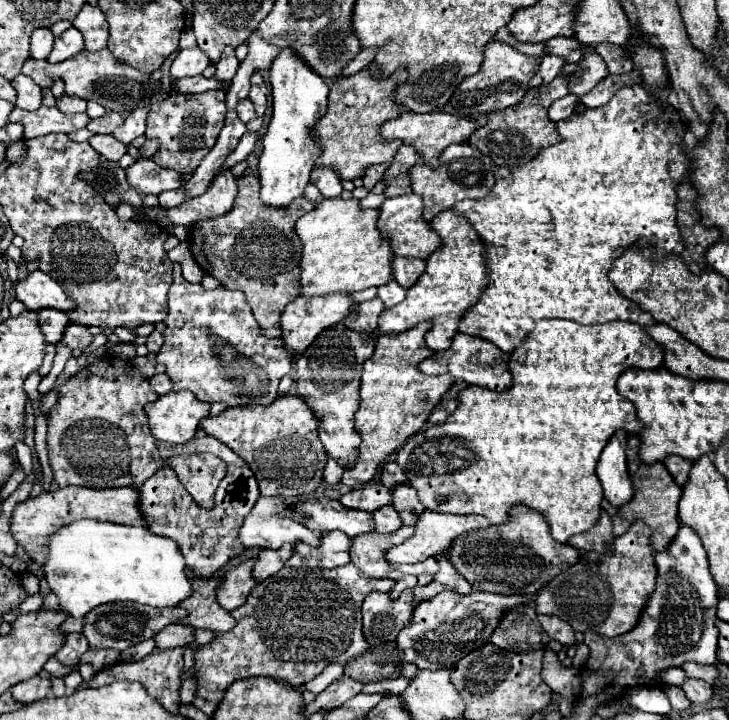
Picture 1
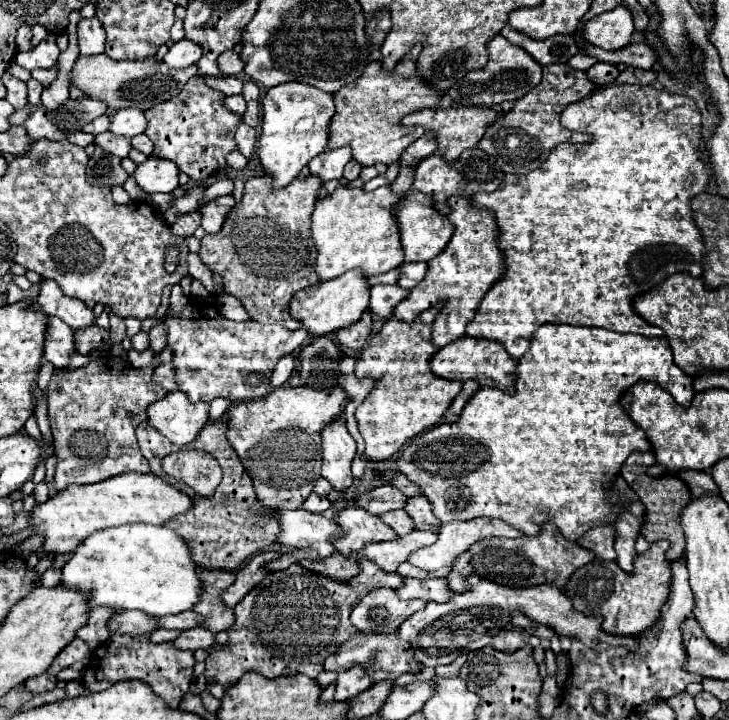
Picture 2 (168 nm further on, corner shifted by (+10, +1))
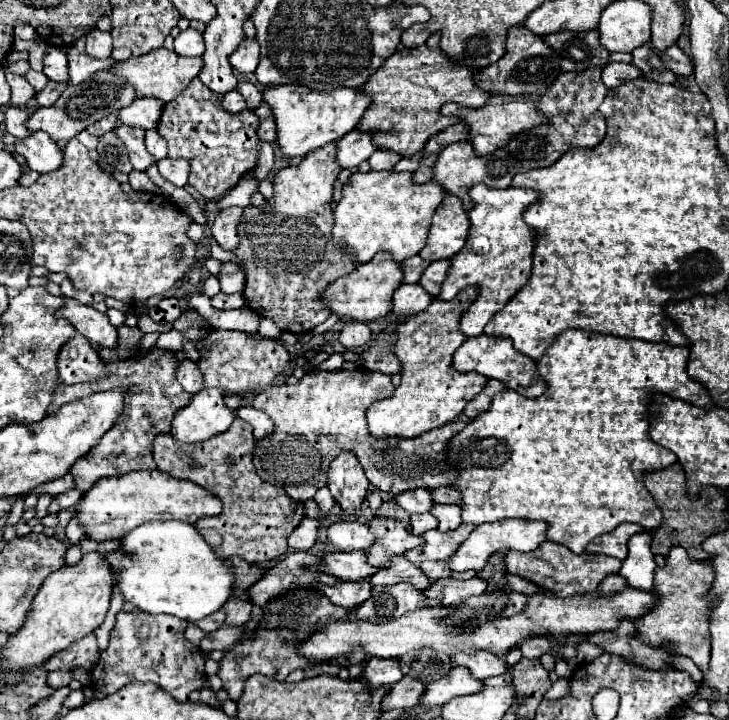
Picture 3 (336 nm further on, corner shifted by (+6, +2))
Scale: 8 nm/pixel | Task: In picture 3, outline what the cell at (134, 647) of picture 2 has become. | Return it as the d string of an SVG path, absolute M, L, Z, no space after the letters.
M139 609L129 613L121 611L111 631L109 647L101 651L101 659L93 667L93 685L101 695L115 693L131 681L149 681L161 685L177 701L187 701L189 693L203 687L203 663L205 657L199 647L185 639L185 627L189 623L169 615L149 615Z

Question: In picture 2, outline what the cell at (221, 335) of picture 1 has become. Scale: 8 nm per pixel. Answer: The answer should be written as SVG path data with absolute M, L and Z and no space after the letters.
M179 284L172 287L170 295L171 308L165 316L165 324L167 324L167 346L175 352L173 356L173 364L177 368L177 384L179 390L183 390L185 394L189 394L191 402L211 402L215 398L229 398L233 402L241 402L241 400L255 400L255 398L263 398L265 394L269 394L271 386L271 372L277 364L277 360L283 354L295 352L305 338L309 336L309 330L299 328L299 330L289 330L281 324L259 324L259 322L231 322L227 318L223 318L217 310L217 306L210 304L196 304L184 295Z

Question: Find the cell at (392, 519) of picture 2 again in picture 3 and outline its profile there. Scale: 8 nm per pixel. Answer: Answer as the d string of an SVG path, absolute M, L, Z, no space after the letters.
M421 513L421 515L411 515L411 533L413 535L423 535L429 529L437 527L437 519L431 513Z

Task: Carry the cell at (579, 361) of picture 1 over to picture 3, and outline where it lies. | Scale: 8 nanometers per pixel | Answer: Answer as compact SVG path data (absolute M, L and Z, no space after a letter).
M567 329L561 335L557 335L557 341L553 341L551 349L545 351L545 357L541 357L541 361L537 361L537 371L543 377L543 381L547 383L545 393L539 399L525 399L519 393L511 391L511 389L503 389L499 393L495 393L495 397L491 399L491 407L487 411L483 411L481 415L477 415L473 421L469 421L465 425L465 429L461 433L457 433L455 437L451 437L449 441L449 449L447 449L447 459L449 459L449 469L457 475L457 489L461 493L461 519L467 525L481 525L487 521L499 521L499 519L507 519L507 517L517 517L517 519L539 519L539 521L547 521L549 529L547 529L547 539L565 545L567 549L571 549L573 553L583 553L585 545L595 539L597 535L609 533L613 531L619 523L629 521L629 523L637 523L645 529L657 529L661 525L661 509L655 505L651 493L645 489L641 475L645 471L655 471L655 469L663 469L673 465L677 459L675 455L657 445L649 433L649 395L651 393L675 393L675 399L681 399L685 403L697 405L697 407L709 407L711 405L711 397L707 393L707 389L693 381L687 371L687 357L689 357L689 349L687 347L675 347L669 343L649 343L649 341L637 341L637 339L629 339L629 337L613 337L613 335L599 335L599 333L591 333L591 331L579 331L579 329Z

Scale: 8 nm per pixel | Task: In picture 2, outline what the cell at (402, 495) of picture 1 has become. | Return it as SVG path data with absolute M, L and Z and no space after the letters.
M425 496L411 498L405 506L405 512L409 512L409 516L417 522L417 528L437 532L437 528L441 526L437 516L431 512L431 504L429 504L429 500L425 500Z

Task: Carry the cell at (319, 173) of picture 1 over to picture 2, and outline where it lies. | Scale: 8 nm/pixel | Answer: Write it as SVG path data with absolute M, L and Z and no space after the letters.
M341 146L337 150L325 150L325 152L317 154L309 162L309 168L311 168L311 174L319 176L323 182L327 182L327 180L341 180L343 168L351 160L353 160L351 146Z

